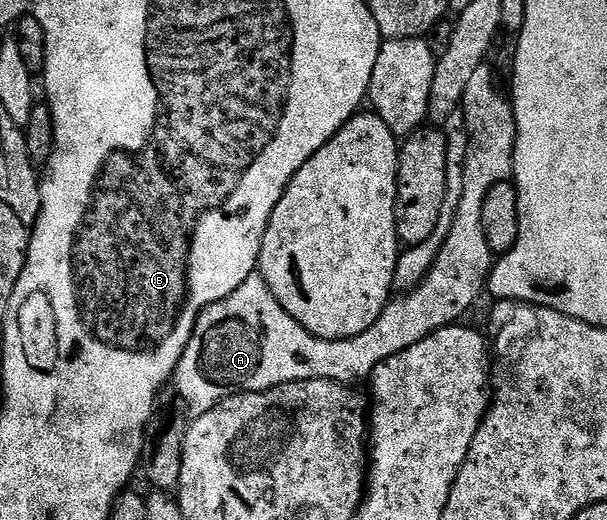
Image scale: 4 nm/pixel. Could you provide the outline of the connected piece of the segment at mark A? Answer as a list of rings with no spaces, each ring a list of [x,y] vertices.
[[[487,62],[477,66],[477,74],[470,79],[469,86],[465,86],[461,111],[465,118],[469,146],[465,154],[461,206],[457,206],[449,238],[445,238],[429,274],[425,274],[421,283],[403,294],[400,300],[392,299],[377,322],[361,338],[350,340],[322,340],[309,334],[309,330],[305,330],[305,326],[296,322],[284,310],[281,302],[277,302],[263,277],[253,274],[228,296],[200,312],[193,334],[175,368],[173,384],[179,387],[184,400],[182,403],[192,417],[213,410],[222,400],[234,396],[236,392],[264,392],[298,380],[355,382],[358,376],[366,377],[380,360],[388,360],[393,354],[412,348],[426,336],[432,336],[438,328],[448,327],[464,319],[462,316],[474,306],[475,299],[485,292],[493,267],[493,253],[485,238],[485,226],[481,226],[481,206],[485,206],[485,194],[489,194],[495,184],[510,181],[515,167],[515,115],[510,99],[495,89],[495,76],[490,70],[490,63]]]

